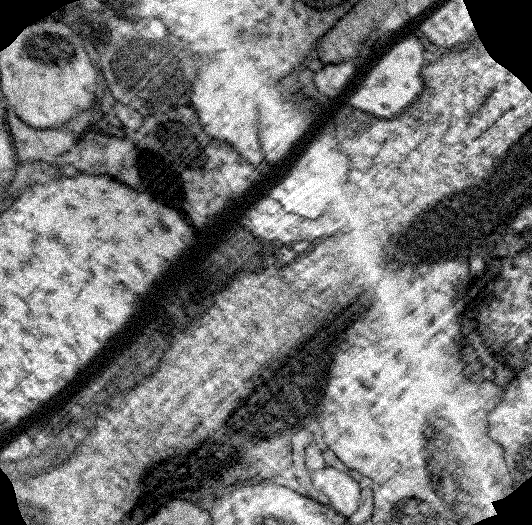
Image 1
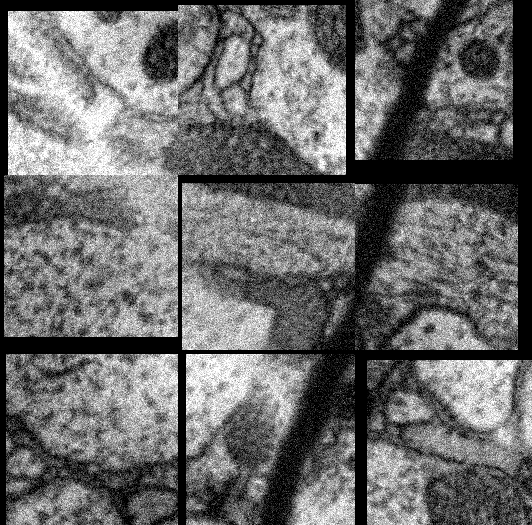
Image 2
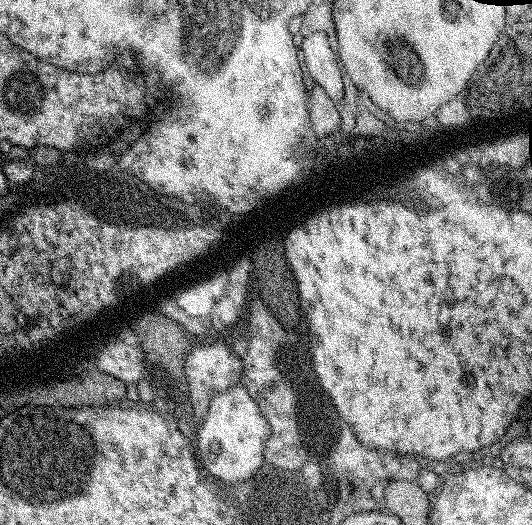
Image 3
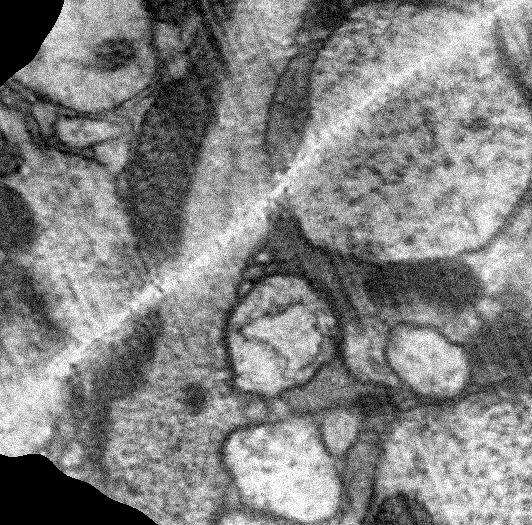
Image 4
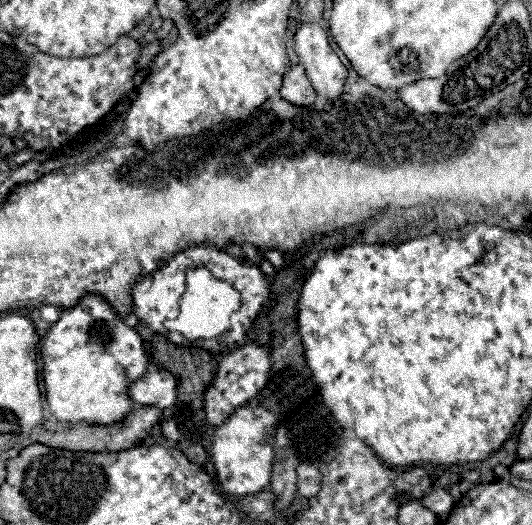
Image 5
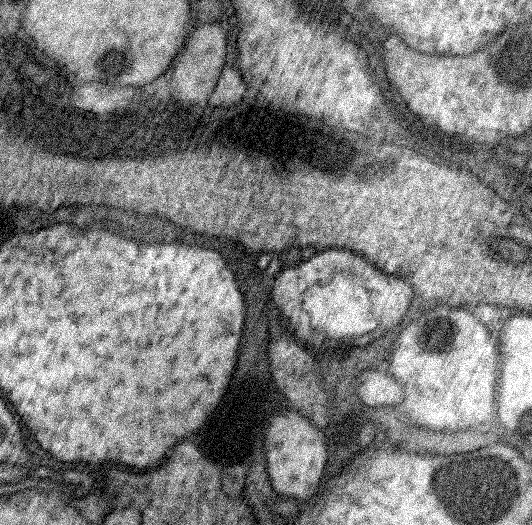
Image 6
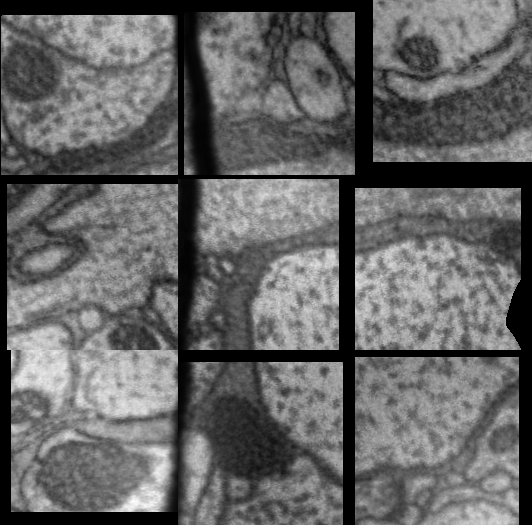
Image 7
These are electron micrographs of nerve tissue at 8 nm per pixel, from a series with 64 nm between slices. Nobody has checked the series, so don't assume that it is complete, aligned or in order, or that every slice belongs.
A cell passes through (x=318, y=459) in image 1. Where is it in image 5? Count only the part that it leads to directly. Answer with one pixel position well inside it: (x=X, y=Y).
(x=296, y=89)

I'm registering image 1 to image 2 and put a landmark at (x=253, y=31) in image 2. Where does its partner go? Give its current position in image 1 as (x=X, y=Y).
(x=368, y=498)

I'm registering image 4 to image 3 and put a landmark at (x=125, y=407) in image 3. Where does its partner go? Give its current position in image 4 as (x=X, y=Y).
(x=377, y=450)

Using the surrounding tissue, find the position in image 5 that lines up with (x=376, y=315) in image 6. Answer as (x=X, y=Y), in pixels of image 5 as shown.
(x=164, y=314)

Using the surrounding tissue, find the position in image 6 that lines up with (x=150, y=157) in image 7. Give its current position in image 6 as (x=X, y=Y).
(x=408, y=143)

